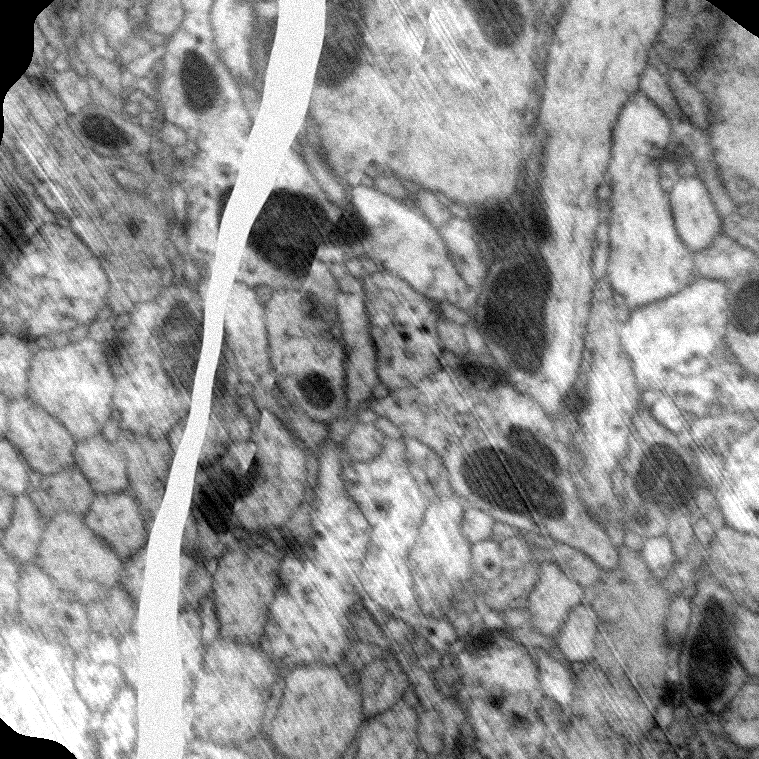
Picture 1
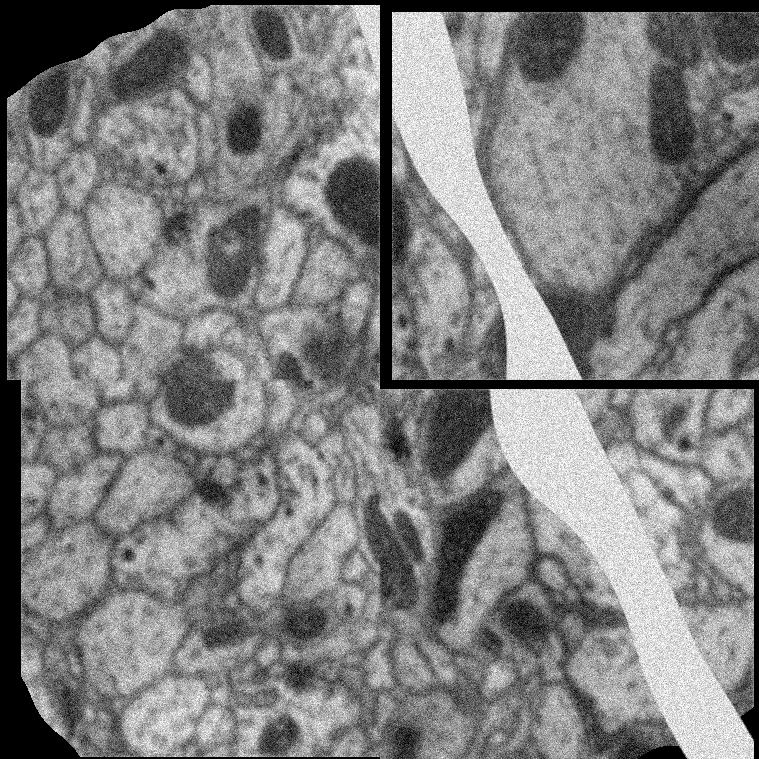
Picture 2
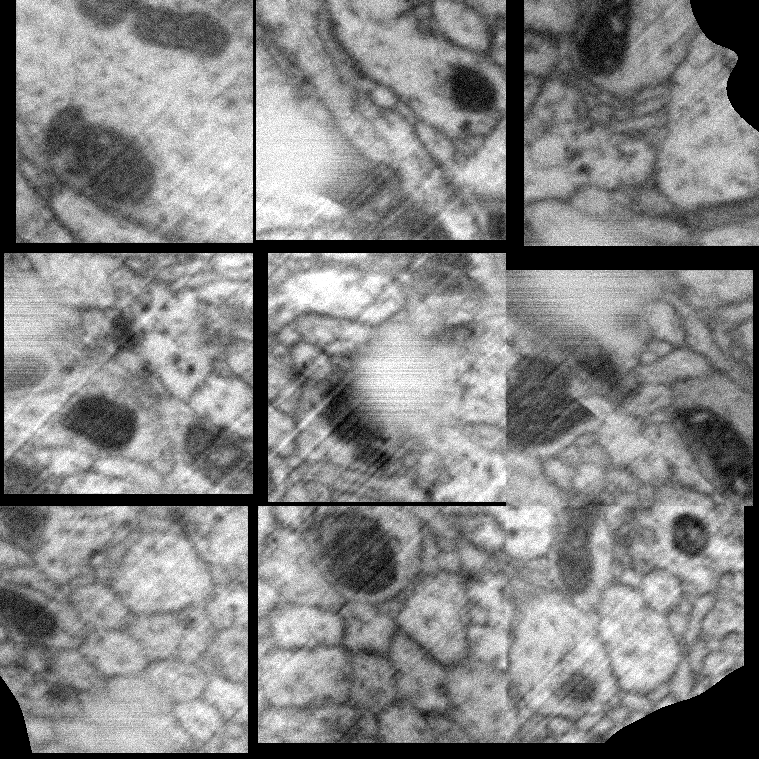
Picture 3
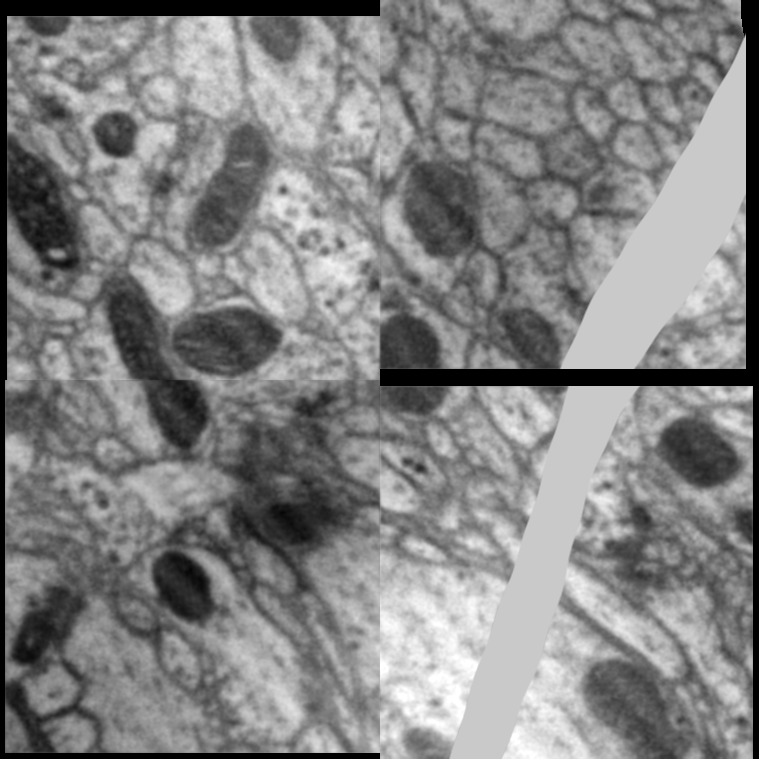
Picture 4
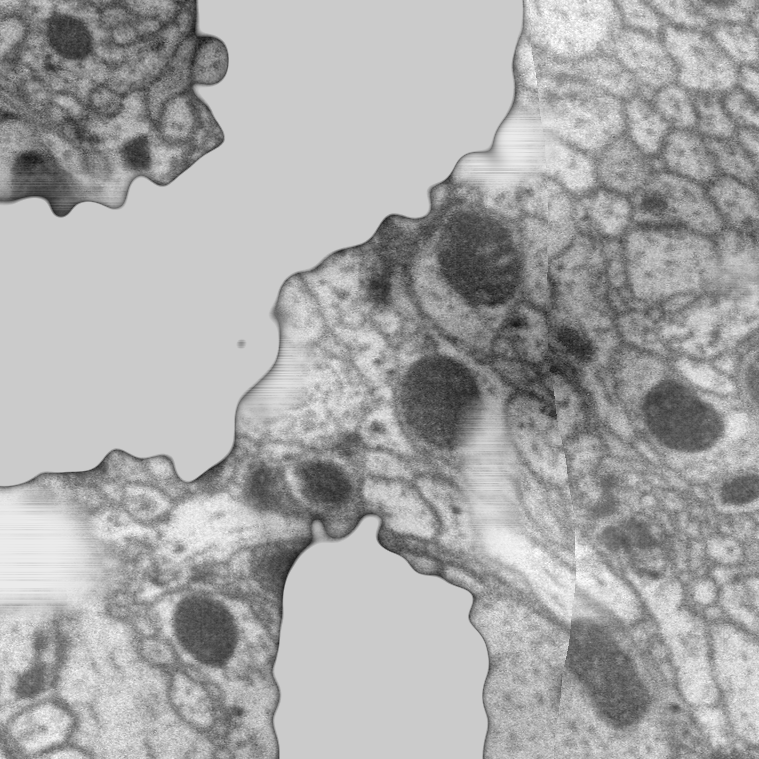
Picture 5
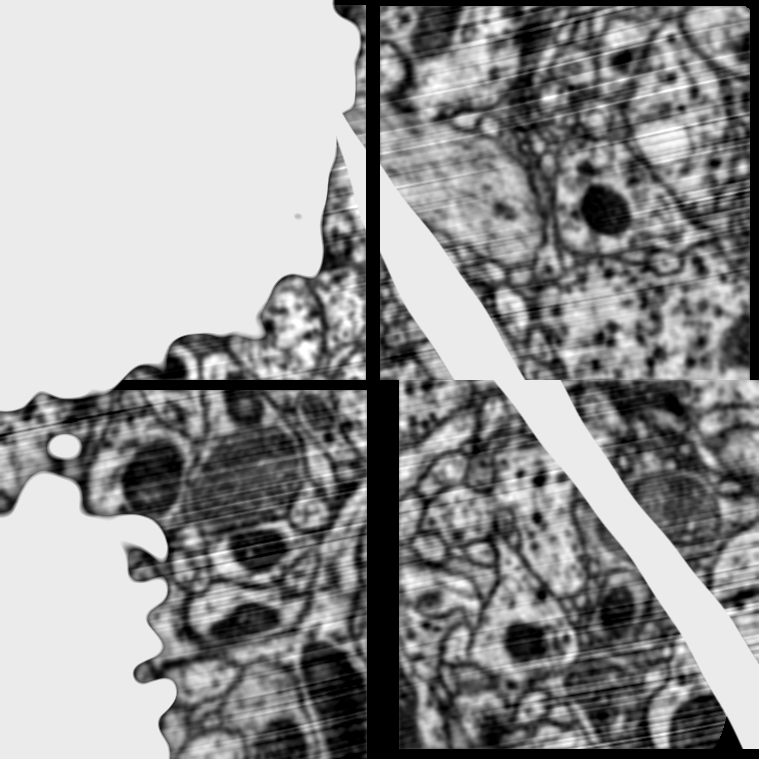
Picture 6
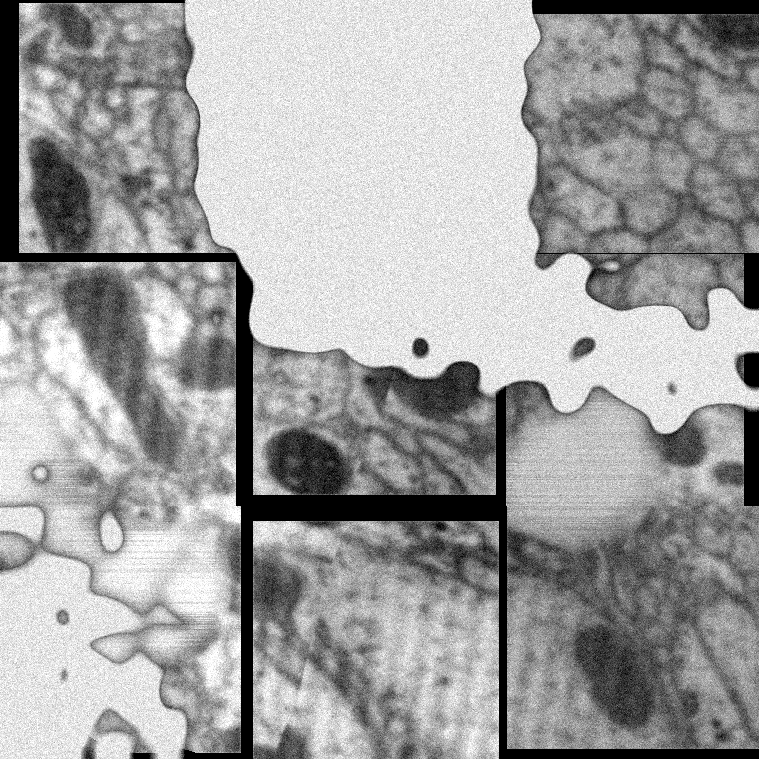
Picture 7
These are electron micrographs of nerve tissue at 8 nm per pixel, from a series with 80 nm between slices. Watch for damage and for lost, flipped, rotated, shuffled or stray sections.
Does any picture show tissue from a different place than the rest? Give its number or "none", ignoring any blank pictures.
6

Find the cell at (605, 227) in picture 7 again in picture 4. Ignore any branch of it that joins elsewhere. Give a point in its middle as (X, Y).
(522, 157)

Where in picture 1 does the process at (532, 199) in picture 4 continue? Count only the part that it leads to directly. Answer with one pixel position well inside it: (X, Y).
(99, 457)

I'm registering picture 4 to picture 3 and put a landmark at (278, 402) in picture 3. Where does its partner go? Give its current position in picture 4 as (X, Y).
(481, 402)

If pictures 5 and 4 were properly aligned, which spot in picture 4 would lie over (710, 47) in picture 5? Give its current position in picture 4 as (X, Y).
(667, 45)

